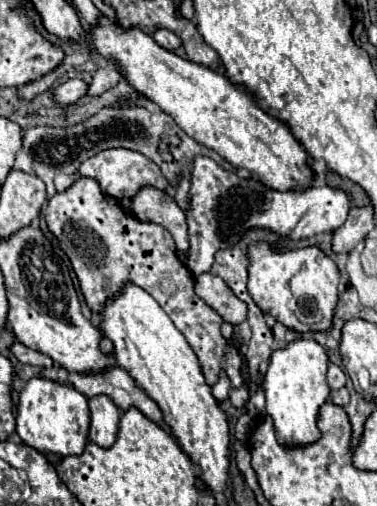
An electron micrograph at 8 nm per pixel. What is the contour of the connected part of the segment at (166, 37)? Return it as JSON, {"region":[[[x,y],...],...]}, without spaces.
{"region":[[[158,29],[158,31],[152,35],[152,39],[154,39],[160,47],[164,47],[164,49],[168,49],[168,51],[176,51],[176,49],[182,45],[180,37],[178,37],[176,33],[168,31],[168,29]]]}

